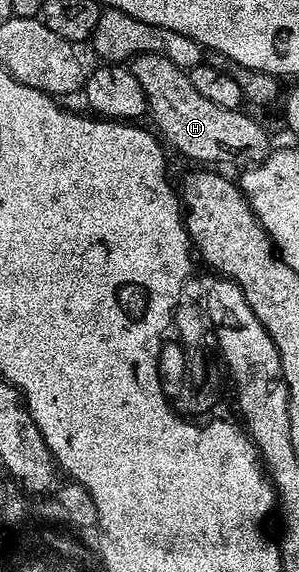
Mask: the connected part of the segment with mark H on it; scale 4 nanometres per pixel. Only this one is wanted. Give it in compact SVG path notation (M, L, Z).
M141 54L128 63L127 69L139 80L139 88L149 101L148 113L158 126L160 137L170 142L181 154L194 158L197 164L230 162L233 166L248 168L257 165L271 153L265 130L244 109L228 110L211 104L191 84L188 73L180 70L171 60L158 54Z

